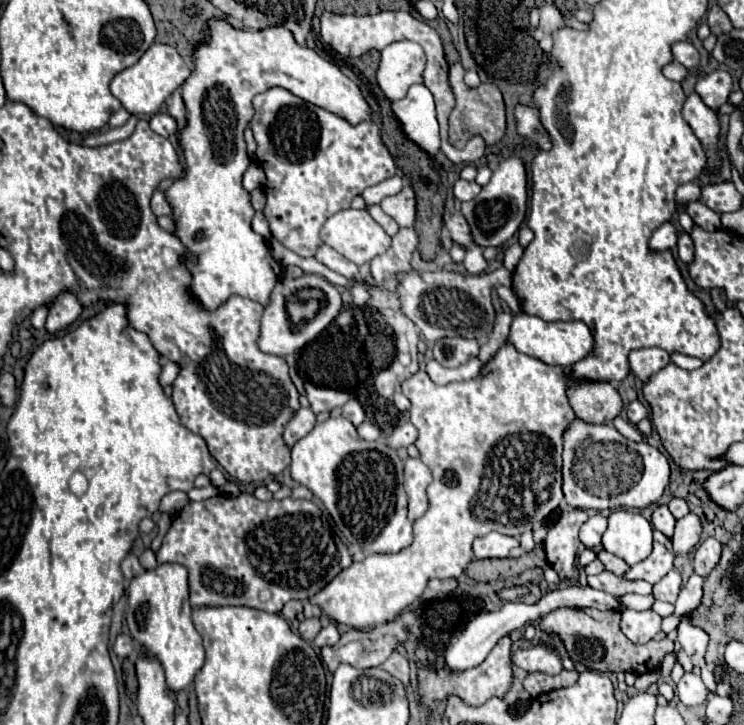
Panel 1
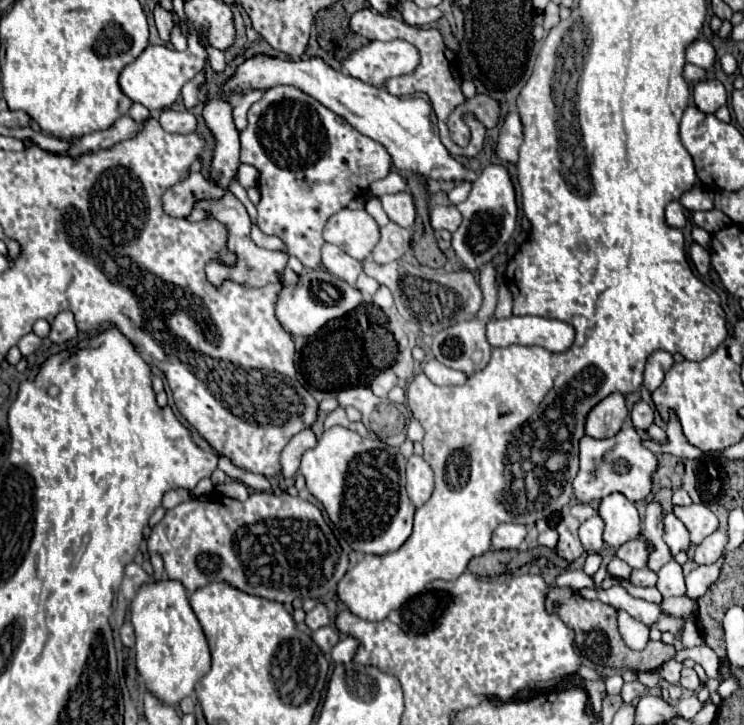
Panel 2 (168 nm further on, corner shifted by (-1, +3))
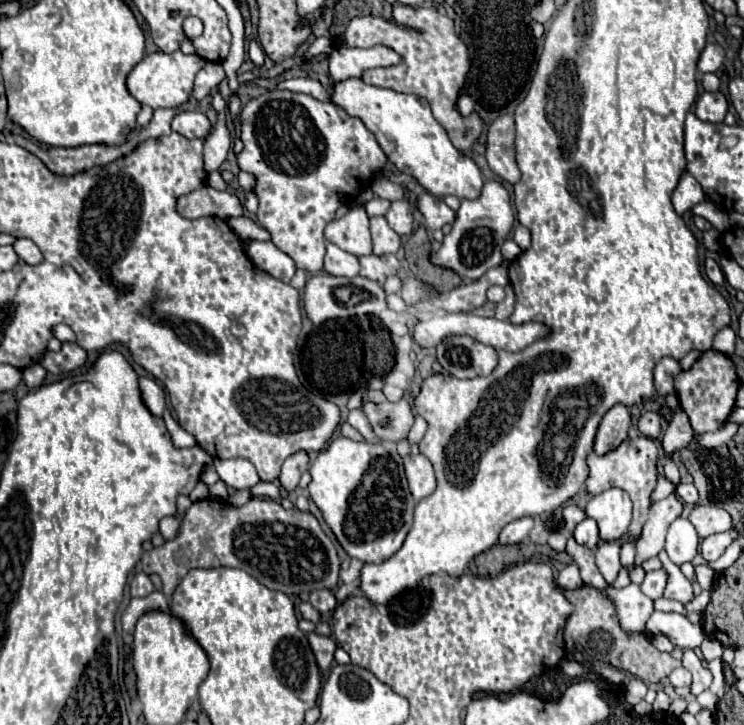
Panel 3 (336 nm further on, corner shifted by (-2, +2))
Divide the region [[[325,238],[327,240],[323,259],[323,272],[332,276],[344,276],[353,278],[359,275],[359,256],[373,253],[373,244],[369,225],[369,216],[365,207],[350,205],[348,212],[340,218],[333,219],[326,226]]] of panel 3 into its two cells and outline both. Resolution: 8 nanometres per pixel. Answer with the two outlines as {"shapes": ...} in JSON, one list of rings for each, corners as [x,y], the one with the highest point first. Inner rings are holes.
{"shapes":[[[[350,205],[344,216],[329,222],[324,234],[327,243],[336,244],[356,257],[373,253],[369,216],[365,207]]],[[[327,243],[323,259],[323,272],[332,276],[353,278],[353,276],[359,275],[359,271],[358,257],[342,250],[336,244]]]]}

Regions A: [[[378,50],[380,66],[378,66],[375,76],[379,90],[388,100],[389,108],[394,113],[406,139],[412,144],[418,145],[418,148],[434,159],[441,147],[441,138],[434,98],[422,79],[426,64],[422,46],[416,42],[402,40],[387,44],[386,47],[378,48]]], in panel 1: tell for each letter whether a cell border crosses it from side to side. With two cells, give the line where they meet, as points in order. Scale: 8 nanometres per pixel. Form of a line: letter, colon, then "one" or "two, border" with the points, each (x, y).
A: two, border (422, 83), (414, 83), (400, 98), (388, 101)

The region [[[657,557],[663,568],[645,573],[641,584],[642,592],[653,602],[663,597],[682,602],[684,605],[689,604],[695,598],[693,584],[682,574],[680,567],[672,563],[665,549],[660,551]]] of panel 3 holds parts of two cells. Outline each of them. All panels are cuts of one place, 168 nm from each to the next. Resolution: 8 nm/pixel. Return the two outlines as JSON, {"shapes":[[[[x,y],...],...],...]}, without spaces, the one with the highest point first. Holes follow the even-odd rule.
{"shapes":[[[[665,549],[658,553],[658,559],[662,562],[664,571],[668,574],[668,580],[664,589],[663,598],[676,600],[682,604],[689,604],[695,598],[691,582],[682,574],[680,567],[672,563]]],[[[664,567],[660,570],[645,573],[644,581],[641,584],[642,592],[655,602],[655,600],[663,597],[667,580],[668,574],[664,571]]]]}

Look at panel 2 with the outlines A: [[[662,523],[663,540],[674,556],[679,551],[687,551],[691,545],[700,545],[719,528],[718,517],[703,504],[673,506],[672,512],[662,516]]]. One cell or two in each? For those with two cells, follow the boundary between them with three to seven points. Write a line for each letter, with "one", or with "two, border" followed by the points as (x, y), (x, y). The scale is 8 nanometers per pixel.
A: two, border (671, 512), (682, 522), (691, 544)

